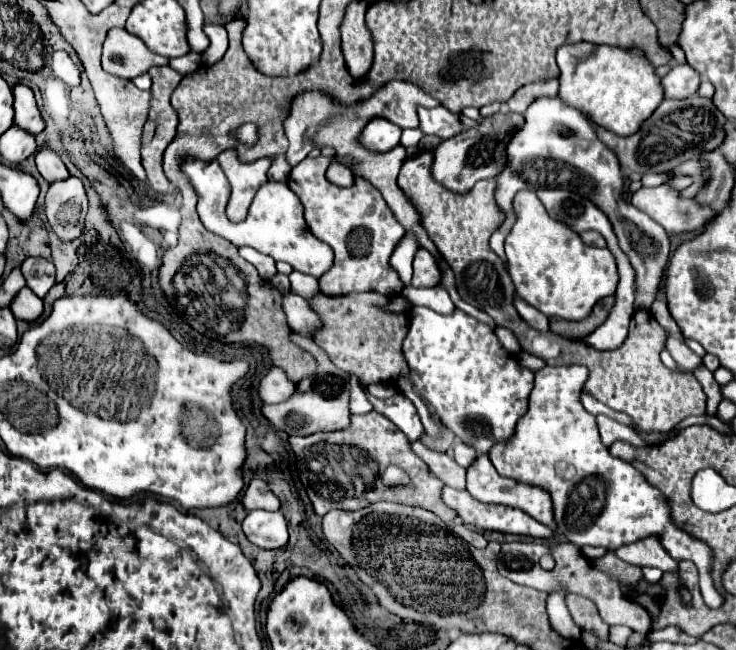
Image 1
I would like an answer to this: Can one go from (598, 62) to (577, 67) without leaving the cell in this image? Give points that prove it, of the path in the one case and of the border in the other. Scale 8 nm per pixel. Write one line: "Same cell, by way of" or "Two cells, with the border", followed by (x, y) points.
Same cell, by way of (588, 65)

